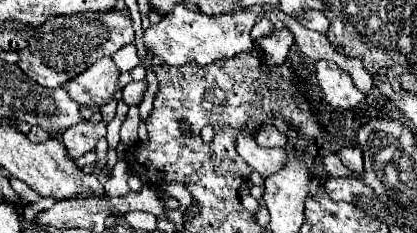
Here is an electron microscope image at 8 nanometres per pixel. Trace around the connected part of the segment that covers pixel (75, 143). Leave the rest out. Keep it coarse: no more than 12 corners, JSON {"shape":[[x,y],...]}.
{"shape":[[82,122],[64,132],[72,158],[94,152],[106,122]]}

